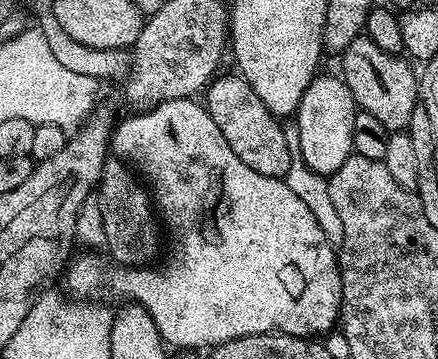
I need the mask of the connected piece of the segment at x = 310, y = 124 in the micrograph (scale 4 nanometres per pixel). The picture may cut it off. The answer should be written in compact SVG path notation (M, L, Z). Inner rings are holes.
M318 74L307 87L297 106L297 151L299 157L319 174L326 177L346 161L353 150L352 123L355 122L357 106L345 80L336 74Z

